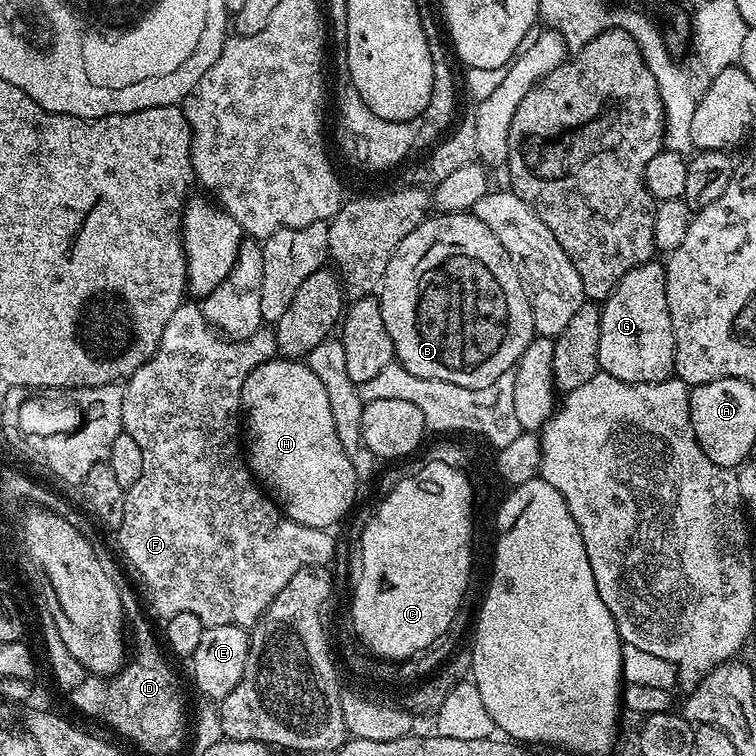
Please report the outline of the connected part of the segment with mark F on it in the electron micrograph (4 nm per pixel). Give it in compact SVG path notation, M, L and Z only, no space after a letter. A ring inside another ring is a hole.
M185 302L174 310L170 322L166 322L166 330L162 330L162 338L156 347L156 353L138 369L133 376L129 376L124 384L122 398L123 431L138 442L142 449L142 478L134 482L124 493L125 513L122 524L118 529L120 548L128 559L128 564L140 575L142 583L148 587L148 596L152 599L152 608L161 616L161 621L167 622L174 618L174 614L198 614L198 618L206 626L230 626L237 624L243 628L255 625L264 615L265 610L274 602L278 590L298 574L306 566L328 566L336 556L336 540L327 528L302 526L294 522L289 516L280 511L280 505L268 495L267 491L258 483L252 470L248 466L245 453L242 451L242 405L240 395L246 378L260 364L273 359L277 355L276 334L271 327L261 326L252 336L244 340L230 340L227 336L216 331L202 314L200 304Z

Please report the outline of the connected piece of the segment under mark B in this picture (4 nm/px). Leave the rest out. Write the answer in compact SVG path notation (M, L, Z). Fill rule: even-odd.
M445 212L443 214L429 215L423 220L402 242L398 242L398 250L390 258L390 266L386 266L384 281L378 289L378 299L382 310L382 322L386 322L386 330L390 334L390 342L394 346L395 363L401 364L410 374L418 374L418 378L434 378L442 382L454 382L454 386L466 386L470 390L478 390L482 386L490 386L502 378L502 374L513 371L522 358L523 351L536 336L534 314L530 310L528 289L521 277L520 269L510 253L498 242L494 230L486 226L471 212Z

